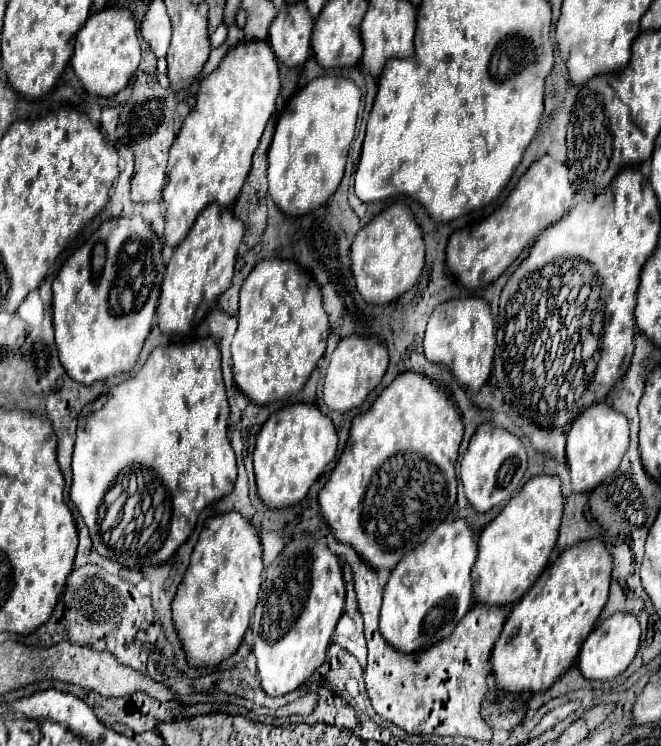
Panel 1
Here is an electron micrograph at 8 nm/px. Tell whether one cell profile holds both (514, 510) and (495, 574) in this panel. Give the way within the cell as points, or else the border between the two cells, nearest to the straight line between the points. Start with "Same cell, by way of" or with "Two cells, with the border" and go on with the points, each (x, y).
Same cell, by way of (510, 544)

